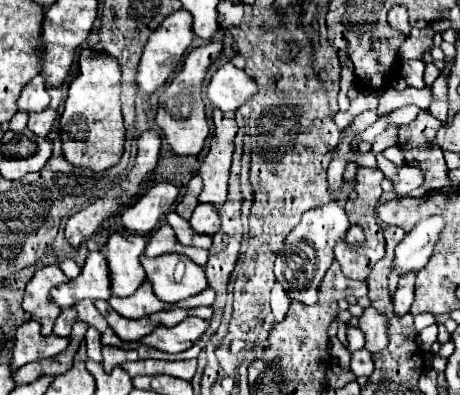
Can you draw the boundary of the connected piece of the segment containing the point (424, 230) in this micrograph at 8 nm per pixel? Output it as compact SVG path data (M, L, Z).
M434 216L428 220L420 220L410 234L404 236L404 240L396 246L396 256L392 260L392 270L400 276L418 272L426 266L432 248L438 240L438 234L442 230L442 218Z

